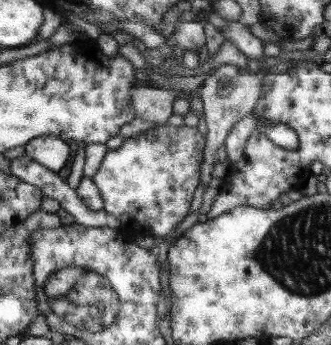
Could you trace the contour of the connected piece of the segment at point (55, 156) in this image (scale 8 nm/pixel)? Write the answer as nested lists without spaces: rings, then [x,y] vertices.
[[[45,135],[25,146],[26,154],[35,162],[53,170],[63,170],[73,158],[71,146],[63,138]]]

